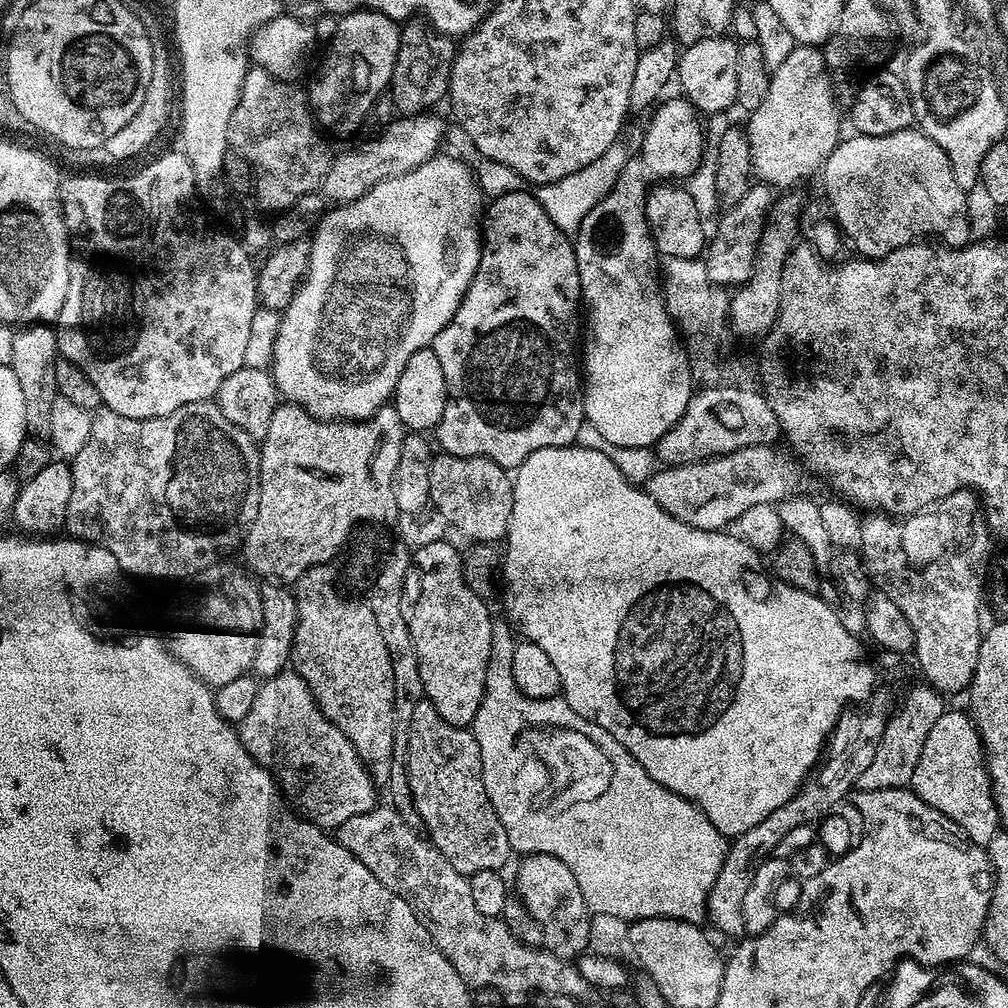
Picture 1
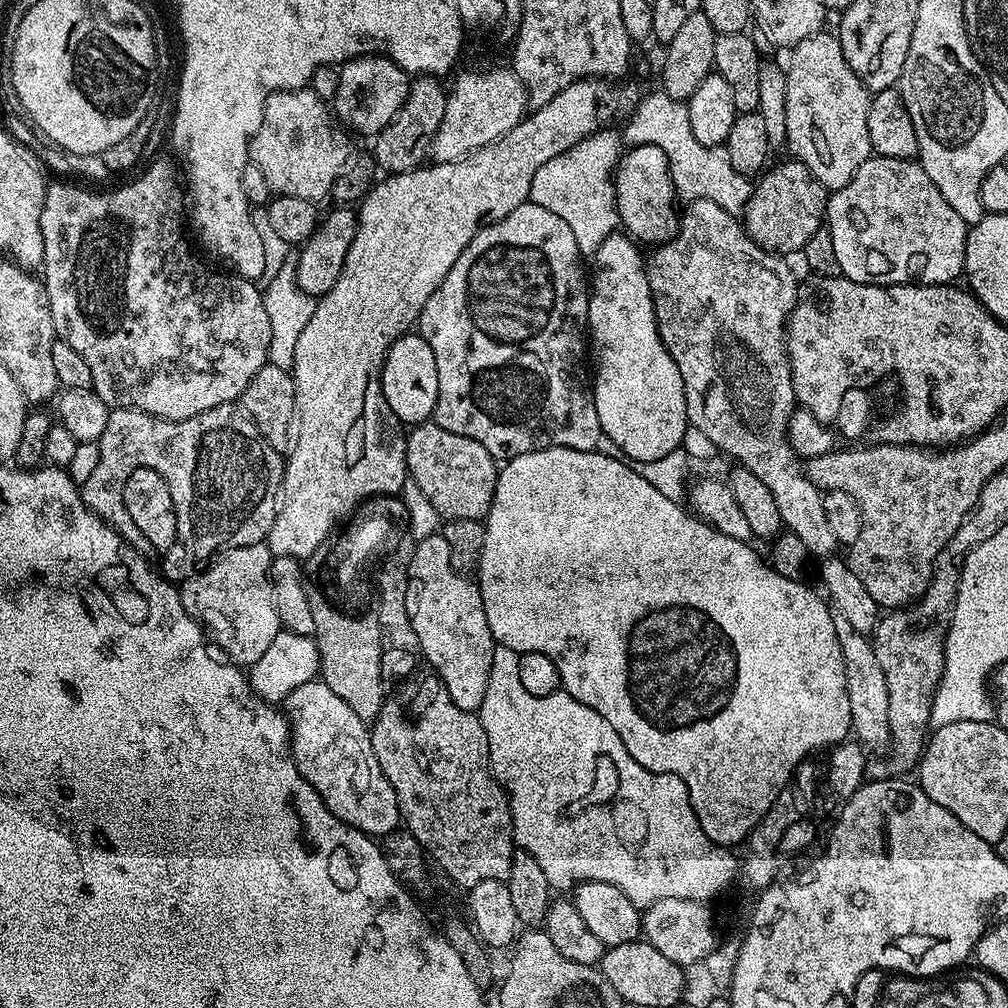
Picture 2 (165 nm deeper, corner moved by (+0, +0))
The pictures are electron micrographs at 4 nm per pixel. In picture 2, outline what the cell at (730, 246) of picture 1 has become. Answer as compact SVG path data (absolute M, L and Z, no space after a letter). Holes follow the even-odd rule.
M787 159L781 164L773 163L755 181L742 211L742 223L748 237L767 252L785 258L791 257L791 252L803 253L806 242L810 242L813 234L825 223L830 195L828 189L822 186L822 182L818 182L818 178L814 178L814 174L810 174L801 160Z

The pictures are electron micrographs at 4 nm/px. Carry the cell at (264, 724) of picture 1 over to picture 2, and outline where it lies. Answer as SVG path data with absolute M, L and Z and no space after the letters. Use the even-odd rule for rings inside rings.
M319 678L302 682L283 700L282 708L290 725L292 757L298 772L318 790L328 809L342 822L373 838L397 831L402 824L398 798L394 786L382 774L378 758L374 758L372 733L366 721Z

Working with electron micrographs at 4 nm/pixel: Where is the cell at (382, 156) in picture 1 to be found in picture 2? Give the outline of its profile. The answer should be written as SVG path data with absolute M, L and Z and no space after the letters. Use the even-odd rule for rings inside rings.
M511 67L496 68L493 72L468 72L456 80L448 92L446 114L434 134L430 156L435 163L460 160L474 150L502 138L506 130L514 130L529 111L528 92Z

